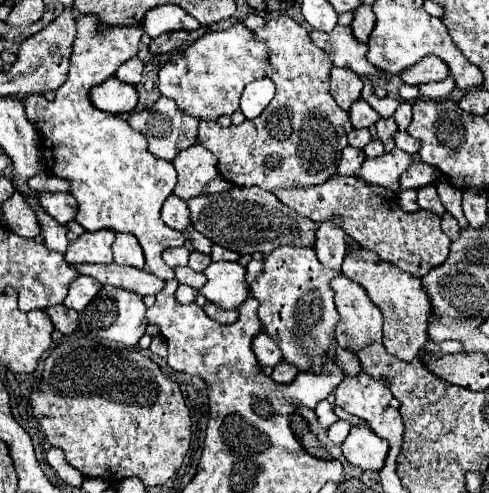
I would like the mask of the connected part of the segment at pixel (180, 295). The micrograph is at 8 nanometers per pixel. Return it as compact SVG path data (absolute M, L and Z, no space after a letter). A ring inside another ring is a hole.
M178 285L176 289L176 301L180 301L182 305L188 305L188 303L194 303L198 297L198 291L190 285Z

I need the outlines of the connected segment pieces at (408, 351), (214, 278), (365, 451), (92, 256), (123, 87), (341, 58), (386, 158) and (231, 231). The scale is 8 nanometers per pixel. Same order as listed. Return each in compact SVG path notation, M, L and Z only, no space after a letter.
M348 249L346 259L344 259L344 275L356 283L360 283L368 297L380 307L384 315L384 347L390 355L402 359L402 361L412 361L418 357L420 349L428 341L426 333L426 321L430 315L430 301L422 289L420 279L404 273L396 265L380 259L374 251L370 249Z
M218 261L210 263L204 269L206 285L200 293L214 305L222 309L238 309L244 299L248 299L248 285L246 285L246 267L238 263Z
M354 425L346 441L342 443L342 453L352 465L360 469L380 471L384 465L384 457L388 453L388 443L376 437L376 433L372 433L370 427Z
M100 229L94 233L84 233L68 245L68 263L112 263L112 243L116 233L112 229Z
M110 77L90 91L90 101L104 113L126 115L138 105L138 91L134 85L118 81L118 77Z
M336 25L330 33L312 31L310 39L320 49L326 49L326 53L330 55L330 59L336 67L344 67L344 69L348 67L350 71L354 71L360 77L380 73L374 65L368 63L368 59L366 59L368 45L362 41L356 41L352 27Z
M394 149L390 153L384 153L380 157L374 157L374 159L366 159L362 169L360 169L360 179L368 181L368 183L374 183L374 185L384 185L384 187L390 187L394 189L396 193L400 193L401 189L398 183L398 177L414 163L414 157L400 151L400 149Z
M236 187L216 193L216 195L198 195L188 201L190 221L196 231L206 235L212 243L244 253L262 253L268 255L276 247L290 245L290 247L312 247L316 241L316 223L300 213L292 211L290 207L282 205L274 193L262 191L258 187Z

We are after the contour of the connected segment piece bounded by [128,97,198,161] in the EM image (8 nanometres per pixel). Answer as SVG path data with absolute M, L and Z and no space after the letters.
M160 97L152 107L134 113L128 117L128 123L132 129L140 131L146 141L148 141L148 149L152 155L173 161L176 154L196 143L196 133L198 133L198 119L196 117L188 117L186 113L180 113L178 105L166 97Z

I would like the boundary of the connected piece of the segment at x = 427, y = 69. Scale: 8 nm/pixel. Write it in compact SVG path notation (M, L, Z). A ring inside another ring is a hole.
M424 57L416 63L416 67L408 69L408 73L400 73L400 79L408 85L420 85L420 83L432 83L432 81L444 81L450 75L448 65L438 57Z

